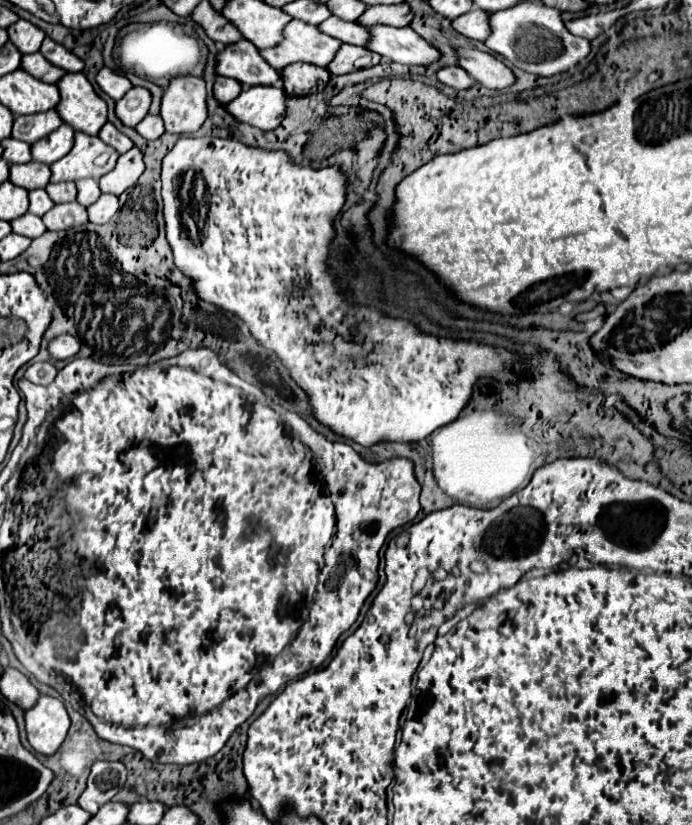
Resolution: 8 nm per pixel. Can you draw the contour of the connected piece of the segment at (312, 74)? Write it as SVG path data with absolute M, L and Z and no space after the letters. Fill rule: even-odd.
M289 64L281 72L281 80L287 96L305 96L321 92L321 86L329 82L329 72L313 64Z

